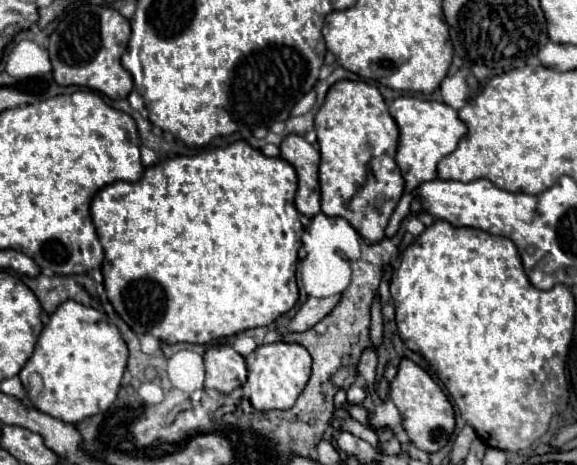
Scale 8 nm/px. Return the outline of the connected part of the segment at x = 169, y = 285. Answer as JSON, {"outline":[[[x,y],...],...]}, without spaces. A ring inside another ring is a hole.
{"outline":[[[236,141],[224,149],[210,149],[210,151],[192,155],[192,157],[164,159],[158,165],[148,167],[146,175],[136,183],[114,181],[112,185],[98,191],[94,201],[90,202],[90,216],[94,221],[96,233],[100,237],[100,243],[104,247],[104,263],[97,269],[101,269],[104,275],[104,287],[116,313],[126,321],[126,325],[136,335],[150,333],[168,345],[178,343],[178,341],[206,345],[214,339],[224,339],[228,335],[236,335],[246,329],[270,325],[274,319],[288,313],[298,301],[296,263],[298,263],[298,249],[302,245],[300,243],[302,223],[300,223],[300,213],[294,205],[296,181],[298,181],[296,171],[288,161],[280,157],[276,159],[266,157],[262,155],[262,151],[250,147],[246,141]]]}

